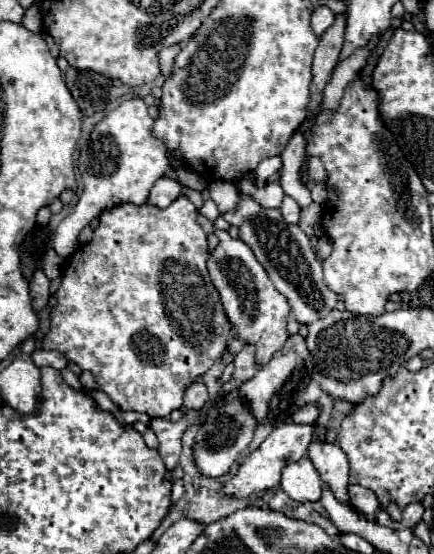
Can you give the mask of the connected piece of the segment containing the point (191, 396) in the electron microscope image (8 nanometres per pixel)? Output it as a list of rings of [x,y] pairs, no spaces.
[[[195,380],[193,384],[187,386],[185,396],[183,396],[183,406],[187,410],[199,410],[209,402],[209,392],[201,380]]]

